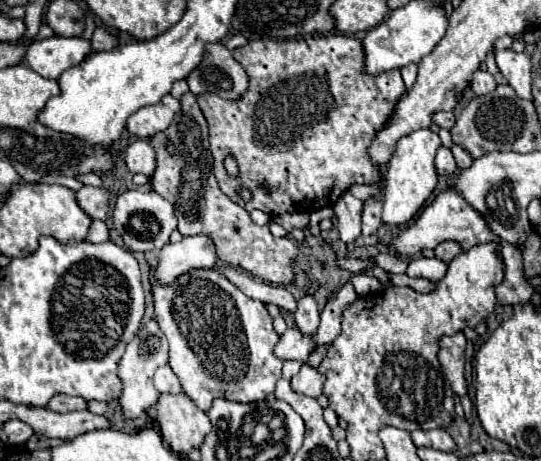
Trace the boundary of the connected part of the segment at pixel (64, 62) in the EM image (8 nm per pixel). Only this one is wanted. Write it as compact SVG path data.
M52 36L40 42L32 42L24 54L24 62L44 78L58 78L70 66L80 64L88 54L88 40Z

